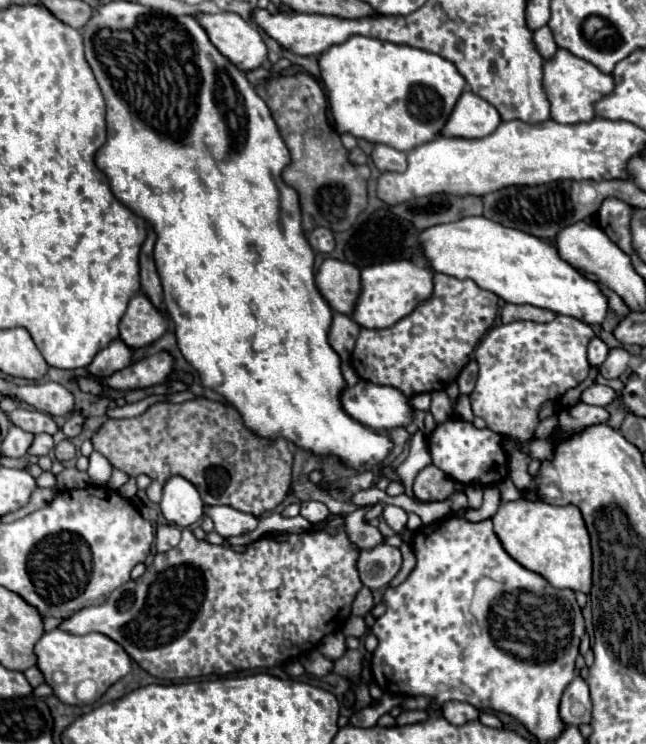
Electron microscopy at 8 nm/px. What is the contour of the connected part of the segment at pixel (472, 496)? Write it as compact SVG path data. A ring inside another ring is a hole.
M467 486L465 496L469 498L469 508L479 508L483 502L483 488L481 486Z

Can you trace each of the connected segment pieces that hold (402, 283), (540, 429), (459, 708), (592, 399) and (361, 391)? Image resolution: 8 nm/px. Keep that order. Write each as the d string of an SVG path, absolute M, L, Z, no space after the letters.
M391 260L361 268L361 294L353 306L351 318L361 328L389 328L393 322L411 314L417 302L433 294L433 278L425 266L411 260Z
M553 414L545 420L541 420L541 424L535 430L535 436L537 438L551 438L557 430L559 430L559 414Z
M447 702L443 706L443 718L451 724L465 724L479 718L479 710L467 702Z
M593 384L587 390L583 390L583 394L581 394L581 402L595 404L595 406L607 406L615 398L619 398L619 394L613 388L603 386L603 384Z
M361 380L357 386L345 388L341 394L341 404L351 418L355 418L357 422L361 422L373 430L379 430L379 432L387 432L387 430L411 424L413 412L415 412L411 408L407 396L401 390L397 390L393 386L379 386L379 384L365 382L365 380Z

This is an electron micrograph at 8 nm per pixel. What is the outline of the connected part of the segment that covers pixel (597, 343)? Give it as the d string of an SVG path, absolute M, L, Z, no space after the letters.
M593 338L589 344L589 364L599 368L605 362L607 354L609 354L609 346L601 338Z

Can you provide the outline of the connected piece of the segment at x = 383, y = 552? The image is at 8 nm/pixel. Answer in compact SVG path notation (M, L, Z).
M377 546L377 550L361 550L361 558L357 562L361 582L371 588L385 588L401 570L403 558L401 552L393 546Z

